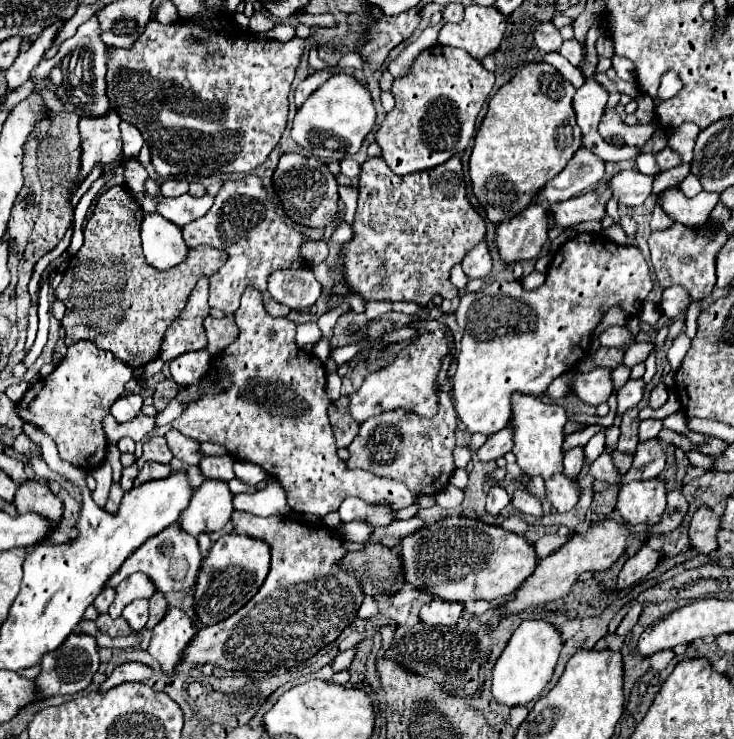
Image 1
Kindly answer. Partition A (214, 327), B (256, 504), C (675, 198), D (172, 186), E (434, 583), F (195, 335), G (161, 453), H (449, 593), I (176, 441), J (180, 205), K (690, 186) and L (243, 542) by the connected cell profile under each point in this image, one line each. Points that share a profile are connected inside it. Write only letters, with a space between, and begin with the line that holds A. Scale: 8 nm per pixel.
A
B
C
D
E H
F
G
I
J
K
L

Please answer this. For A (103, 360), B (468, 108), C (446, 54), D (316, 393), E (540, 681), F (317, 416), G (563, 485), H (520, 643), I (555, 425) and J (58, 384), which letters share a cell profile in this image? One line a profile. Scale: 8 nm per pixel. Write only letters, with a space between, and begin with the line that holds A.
A J
B C
D F
E H
G
I

